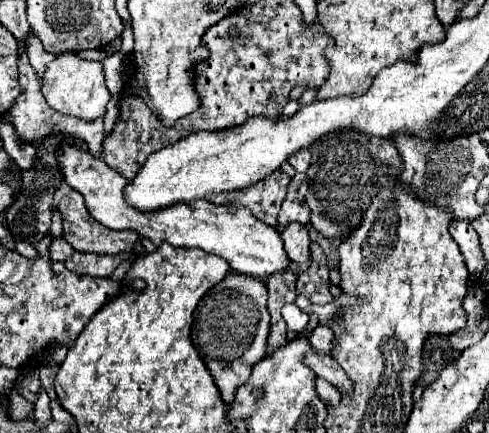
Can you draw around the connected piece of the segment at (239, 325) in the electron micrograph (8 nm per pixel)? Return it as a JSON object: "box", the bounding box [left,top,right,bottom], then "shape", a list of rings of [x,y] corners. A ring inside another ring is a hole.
{"box":[191,274,269,406],"shape":[[[227,274],[221,284],[213,286],[197,304],[191,326],[191,342],[213,376],[221,400],[229,406],[235,400],[235,390],[247,382],[253,364],[265,356],[269,336],[267,288],[253,276]]]}

